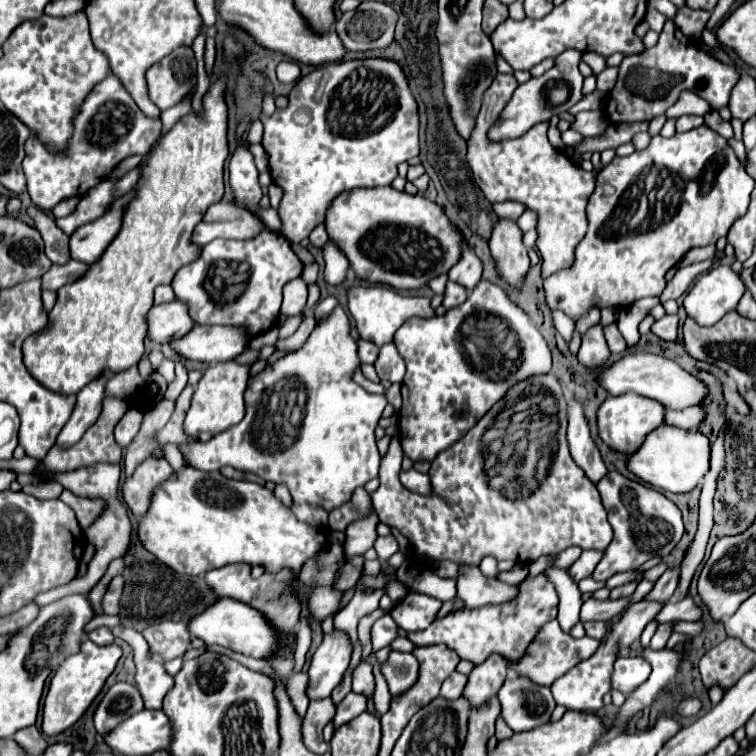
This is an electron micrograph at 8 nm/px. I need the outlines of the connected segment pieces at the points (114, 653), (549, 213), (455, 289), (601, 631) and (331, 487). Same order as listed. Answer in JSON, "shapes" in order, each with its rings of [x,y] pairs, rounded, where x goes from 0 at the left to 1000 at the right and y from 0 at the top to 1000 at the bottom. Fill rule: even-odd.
{"shapes":[[[[111,847],[106,854],[106,862],[98,865],[95,870],[87,870],[66,902],[63,918],[58,923],[58,939],[56,939],[56,947],[58,947],[56,968],[63,974],[79,971],[87,963],[93,963],[98,955],[103,955],[108,944],[116,939],[116,934],[124,929],[124,923],[135,915],[140,897],[151,889],[159,868],[161,868],[161,860],[156,852],[127,854],[124,849]]],[[[661,98],[651,106],[651,114],[640,122],[640,140],[630,153],[630,164],[619,183],[619,217],[627,230],[630,243],[643,257],[648,267],[685,265],[696,270],[698,278],[709,278],[714,283],[712,291],[712,333],[717,341],[717,370],[728,362],[749,354],[759,344],[759,328],[775,310],[775,267],[786,254],[788,233],[783,228],[772,228],[765,217],[759,217],[743,198],[735,198],[725,188],[725,161],[714,161],[680,185],[667,188],[646,188],[646,172],[661,156],[661,146],[672,138],[683,119],[683,103],[677,98]]],[[[593,370],[590,384],[587,384],[587,397],[585,397],[585,405],[593,410],[593,407],[601,407],[601,405],[611,402],[616,394],[619,394],[616,381],[611,381],[611,378],[606,378],[603,373],[595,373],[595,370]]],[[[772,823],[772,831],[775,831],[775,841],[796,847],[804,836],[804,823]]],[[[447,405],[431,423],[421,426],[415,439],[410,442],[410,447],[405,450],[405,455],[392,463],[378,468],[376,474],[365,476],[362,481],[357,481],[354,487],[349,487],[344,495],[333,497],[328,505],[328,516],[325,516],[325,550],[320,558],[315,558],[312,563],[304,563],[302,569],[291,571],[286,579],[278,579],[275,585],[257,585],[246,593],[246,608],[251,611],[251,616],[259,616],[262,622],[291,622],[294,616],[307,616],[323,624],[333,624],[349,635],[360,635],[365,640],[378,640],[384,646],[384,653],[392,664],[407,664],[407,667],[423,667],[429,675],[442,675],[447,669],[452,669],[455,664],[460,664],[460,659],[466,656],[468,646],[481,643],[489,632],[500,630],[500,614],[503,614],[503,598],[497,593],[497,579],[495,579],[495,566],[503,556],[503,548],[511,537],[511,524],[500,524],[500,521],[487,521],[476,508],[471,508],[466,503],[468,489],[476,484],[476,474],[474,474],[474,458],[471,452],[463,447],[463,426],[458,413]]]]}

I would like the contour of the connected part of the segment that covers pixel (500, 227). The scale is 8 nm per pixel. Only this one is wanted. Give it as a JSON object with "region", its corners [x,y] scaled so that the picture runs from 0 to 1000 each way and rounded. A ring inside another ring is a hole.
{"region":[[[661,288],[648,312],[648,331],[656,344],[656,352],[664,368],[680,378],[688,378],[698,354],[698,333],[690,320],[690,304],[685,302],[683,291]]]}

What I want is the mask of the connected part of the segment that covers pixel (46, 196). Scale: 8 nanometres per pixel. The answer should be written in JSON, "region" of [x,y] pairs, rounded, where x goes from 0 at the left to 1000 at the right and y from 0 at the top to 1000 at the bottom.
{"region":[[[143,98],[132,111],[124,114],[108,138],[108,146],[101,151],[98,177],[93,183],[87,206],[66,204],[45,180],[34,185],[34,206],[29,222],[37,235],[37,257],[42,267],[56,278],[69,278],[87,262],[111,259],[119,249],[140,238],[167,206],[190,206],[209,183],[212,169],[212,159],[193,156],[169,119],[164,119],[164,111],[151,98]]]}

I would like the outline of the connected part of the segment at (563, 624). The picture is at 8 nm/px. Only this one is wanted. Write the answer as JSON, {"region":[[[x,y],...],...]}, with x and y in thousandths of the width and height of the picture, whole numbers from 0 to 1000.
{"region":[[[728,751],[728,754],[722,754],[722,759],[733,770],[735,783],[741,788],[741,799],[738,799],[738,823],[741,823],[741,831],[746,836],[754,836],[757,828],[762,823],[767,823],[767,802],[770,802],[767,788],[770,786],[767,786],[762,770],[754,765],[751,754]]]}

